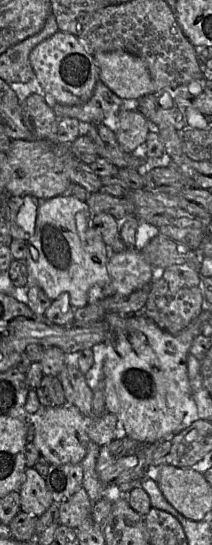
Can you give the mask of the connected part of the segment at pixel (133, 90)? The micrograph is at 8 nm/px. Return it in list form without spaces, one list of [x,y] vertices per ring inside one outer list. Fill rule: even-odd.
[[[93,52],[97,63],[97,79],[102,80],[117,96],[136,100],[152,91],[152,78],[143,58],[126,52]]]

